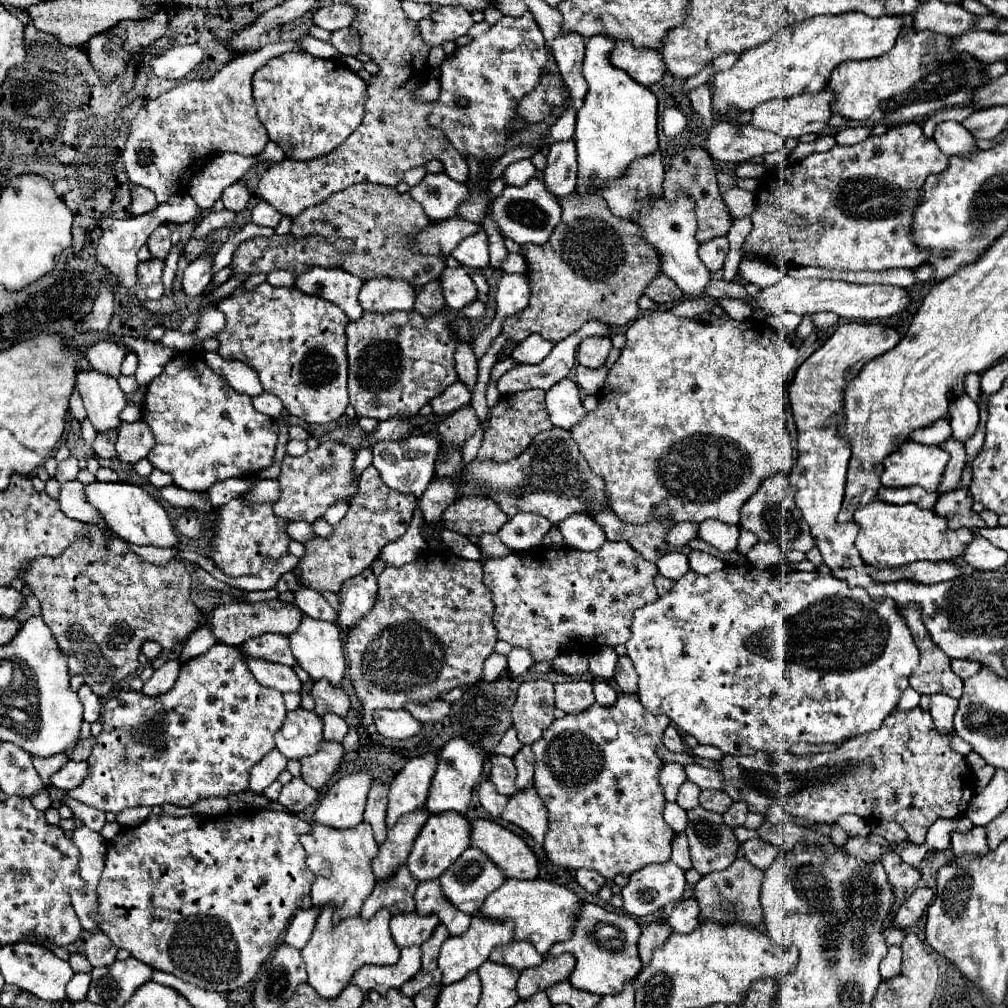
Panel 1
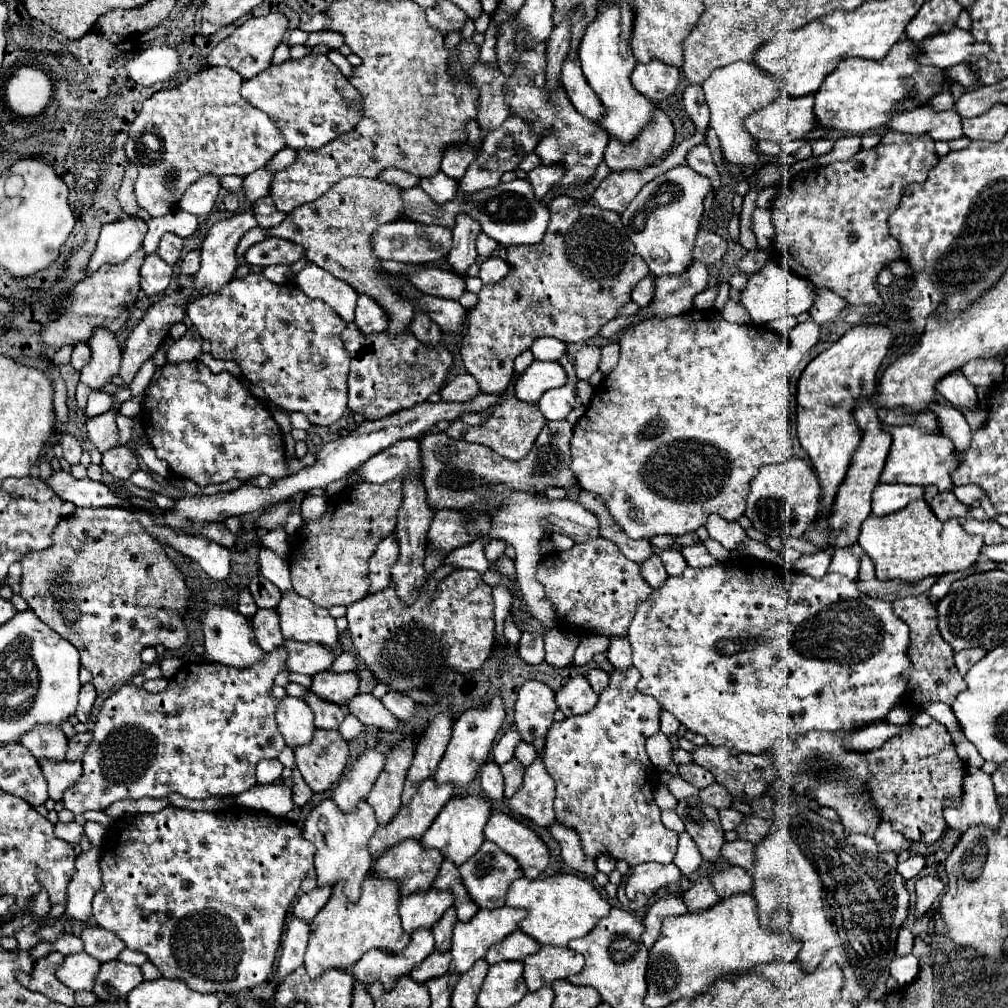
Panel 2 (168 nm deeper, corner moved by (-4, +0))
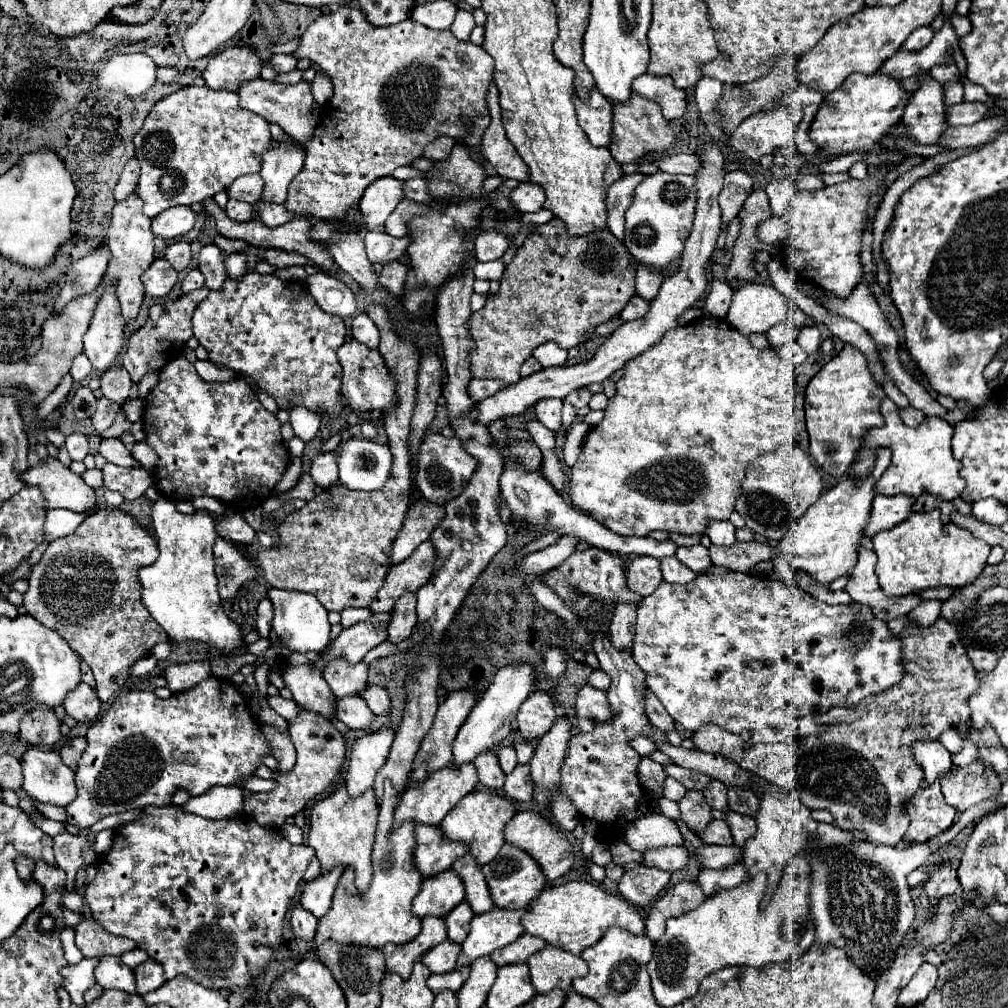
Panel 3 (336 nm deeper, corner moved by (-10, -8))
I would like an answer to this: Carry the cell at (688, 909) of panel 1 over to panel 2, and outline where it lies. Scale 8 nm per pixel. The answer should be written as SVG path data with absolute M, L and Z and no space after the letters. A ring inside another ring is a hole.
M703 877L689 891L685 891L683 901L685 901L689 913L701 913L701 911L707 911L713 905L717 905L719 897L715 895L715 891L711 887L709 877Z

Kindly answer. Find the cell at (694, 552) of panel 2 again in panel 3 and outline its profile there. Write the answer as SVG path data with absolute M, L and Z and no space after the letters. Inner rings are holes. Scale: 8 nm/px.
M693 545L693 547L679 547L675 557L687 565L691 571L701 573L707 571L711 567L711 559L709 559L709 551L703 545Z

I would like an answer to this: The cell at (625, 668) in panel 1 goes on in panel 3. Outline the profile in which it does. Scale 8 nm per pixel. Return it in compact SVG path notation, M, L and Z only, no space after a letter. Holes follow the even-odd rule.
M619 603L615 607L611 625L609 625L609 637L611 643L617 647L631 647L633 635L635 635L635 617L637 617L637 605Z

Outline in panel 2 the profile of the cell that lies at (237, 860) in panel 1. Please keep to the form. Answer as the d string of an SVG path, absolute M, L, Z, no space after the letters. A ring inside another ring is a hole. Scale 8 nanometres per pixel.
M165 807L159 813L137 813L131 817L123 817L115 821L109 827L107 843L103 845L101 853L101 873L103 873L103 891L93 897L93 917L99 923L99 927L113 931L125 947L133 951L141 951L149 957L149 961L161 971L167 979L181 979L191 989L201 993L239 993L243 989L251 989L259 983L263 983L273 969L273 961L281 943L281 933L285 927L287 909L291 907L293 899L299 893L301 881L307 877L307 873L313 869L313 843L309 843L303 837L301 827L295 823L289 823L287 819L257 813L257 811L245 811L239 807L231 807L227 811L207 813L207 811L189 811L189 809L177 809L177 807Z

